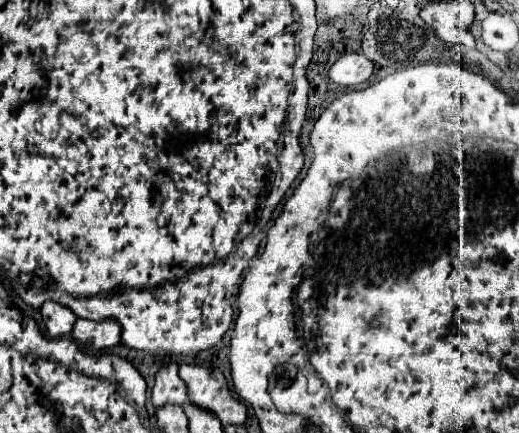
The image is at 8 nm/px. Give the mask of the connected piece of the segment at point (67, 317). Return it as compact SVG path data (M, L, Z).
M58 302L42 304L40 312L42 312L42 322L46 326L46 334L50 338L68 336L72 326L74 326L74 322L76 322L74 312L70 312L66 306L62 306Z

